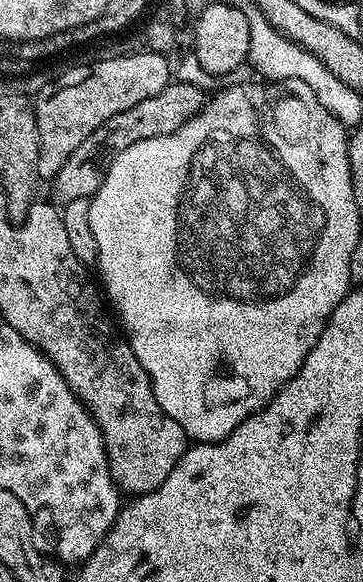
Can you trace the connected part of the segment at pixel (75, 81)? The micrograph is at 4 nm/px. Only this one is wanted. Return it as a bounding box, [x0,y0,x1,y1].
[33,49,172,180]

